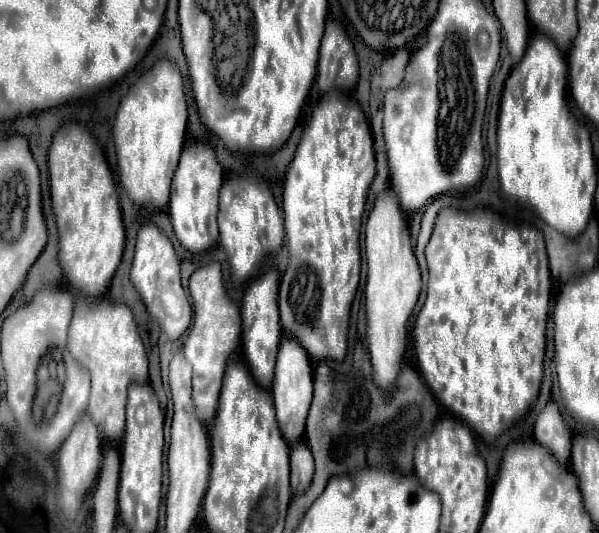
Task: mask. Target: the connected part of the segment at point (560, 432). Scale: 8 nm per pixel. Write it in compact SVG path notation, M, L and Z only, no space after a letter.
M553 399L547 401L545 409L537 415L535 421L535 441L547 447L561 465L569 463L571 455L571 431L565 425L559 407Z

